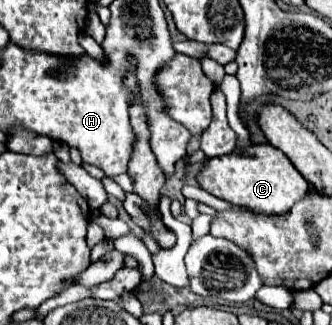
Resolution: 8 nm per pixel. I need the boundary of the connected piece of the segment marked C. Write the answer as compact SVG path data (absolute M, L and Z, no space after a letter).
M249 144L245 150L233 150L233 154L205 160L197 172L197 182L213 196L259 214L285 214L309 192L307 180L301 178L291 160L269 144Z

